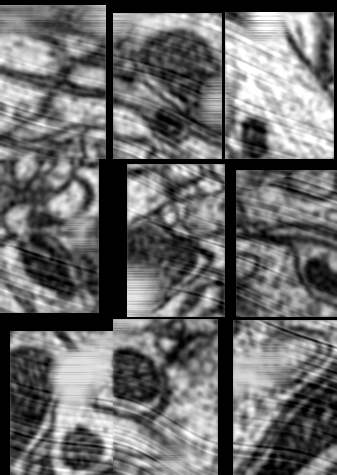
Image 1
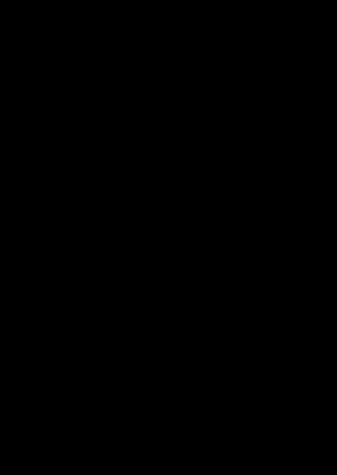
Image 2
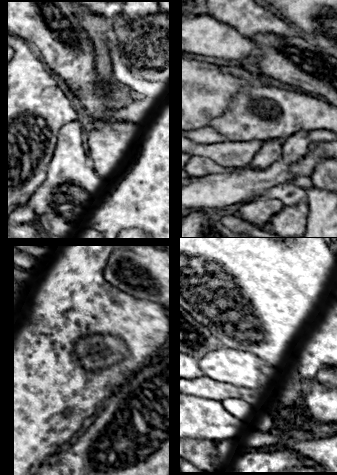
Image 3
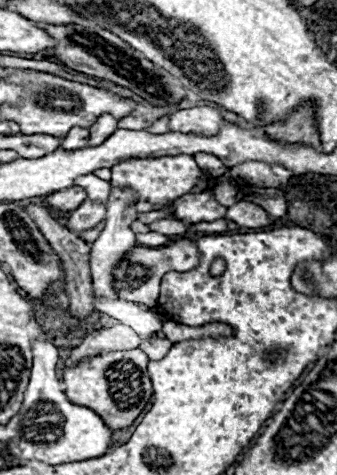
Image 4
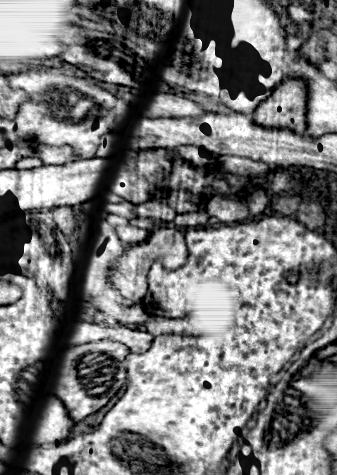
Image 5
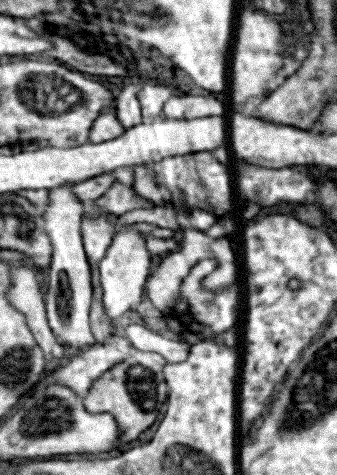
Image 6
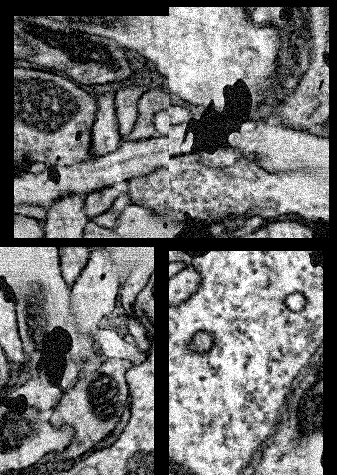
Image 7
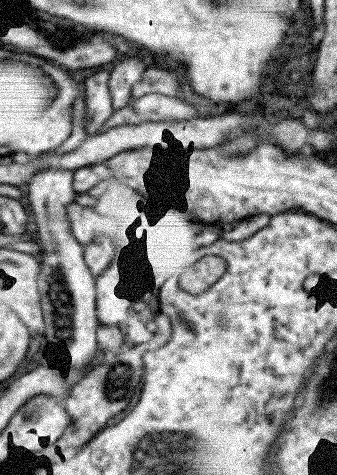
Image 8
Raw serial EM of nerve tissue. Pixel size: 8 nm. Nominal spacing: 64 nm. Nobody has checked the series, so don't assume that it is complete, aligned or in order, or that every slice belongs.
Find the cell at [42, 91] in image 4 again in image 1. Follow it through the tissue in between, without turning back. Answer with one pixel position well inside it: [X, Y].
[66, 111]

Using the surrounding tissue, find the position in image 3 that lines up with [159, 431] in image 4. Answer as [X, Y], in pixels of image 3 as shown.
[144, 181]

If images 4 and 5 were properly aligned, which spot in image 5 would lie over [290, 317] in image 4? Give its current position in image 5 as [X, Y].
[275, 311]

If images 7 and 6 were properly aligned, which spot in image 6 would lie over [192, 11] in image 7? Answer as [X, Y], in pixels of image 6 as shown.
[222, 0]

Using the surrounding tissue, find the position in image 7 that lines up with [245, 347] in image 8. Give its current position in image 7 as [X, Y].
[228, 364]

